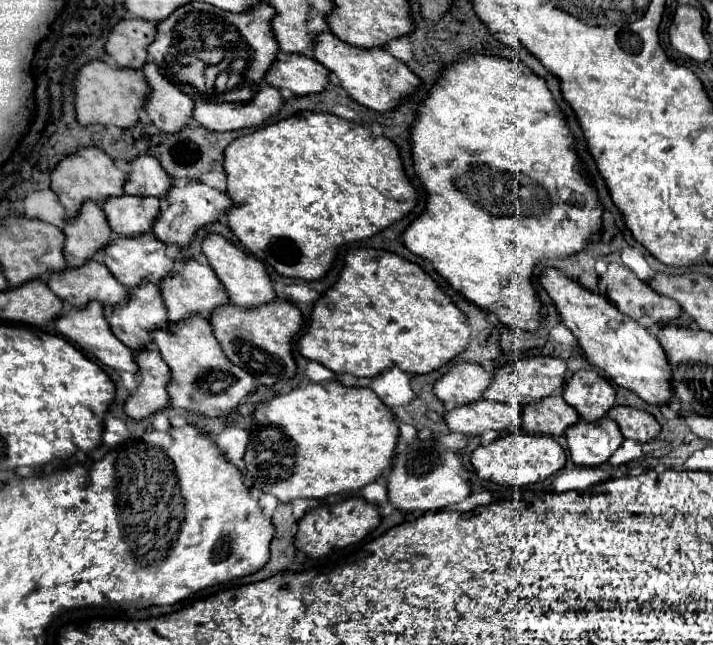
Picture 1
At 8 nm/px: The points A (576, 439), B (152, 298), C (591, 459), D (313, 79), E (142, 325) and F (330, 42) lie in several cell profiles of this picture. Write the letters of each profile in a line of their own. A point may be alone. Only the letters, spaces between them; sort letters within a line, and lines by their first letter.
A C
B E
D
F

